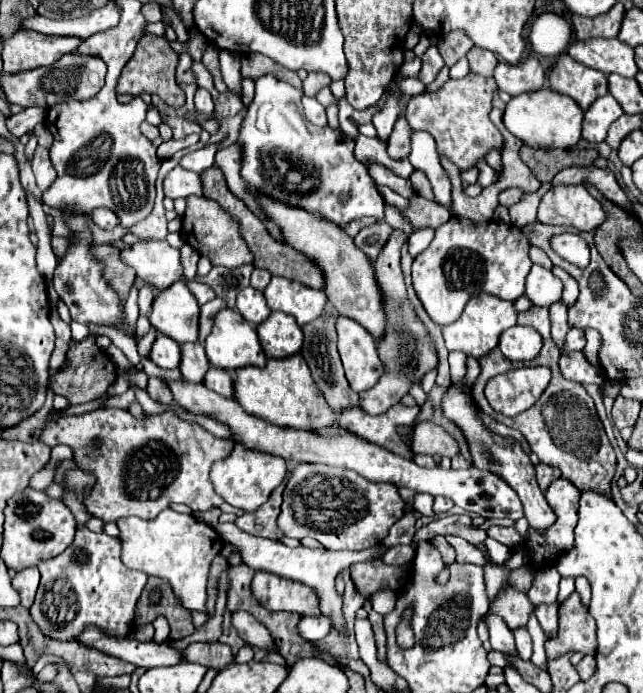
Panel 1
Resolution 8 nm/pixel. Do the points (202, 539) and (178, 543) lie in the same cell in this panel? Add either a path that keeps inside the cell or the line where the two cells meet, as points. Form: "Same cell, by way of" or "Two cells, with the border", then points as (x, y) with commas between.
Same cell, by way of (189, 537)

